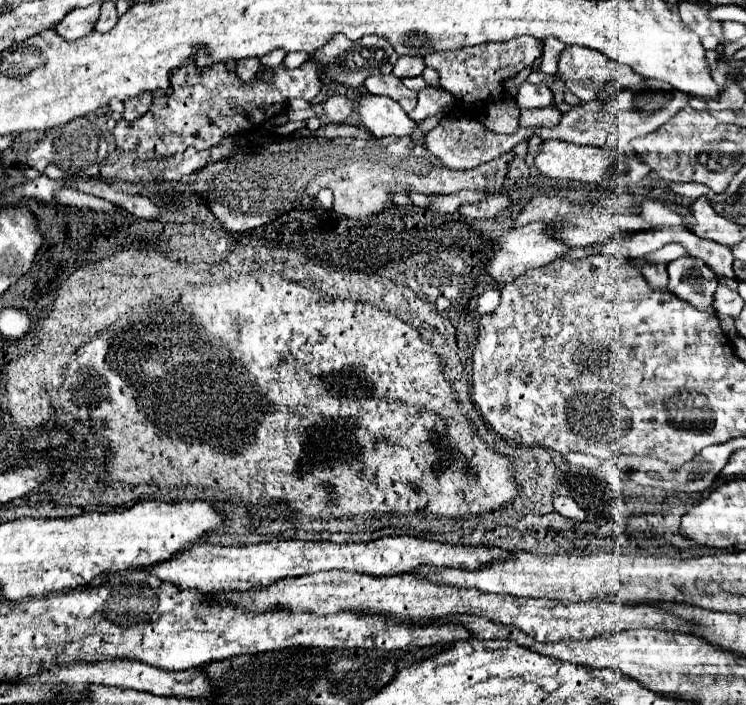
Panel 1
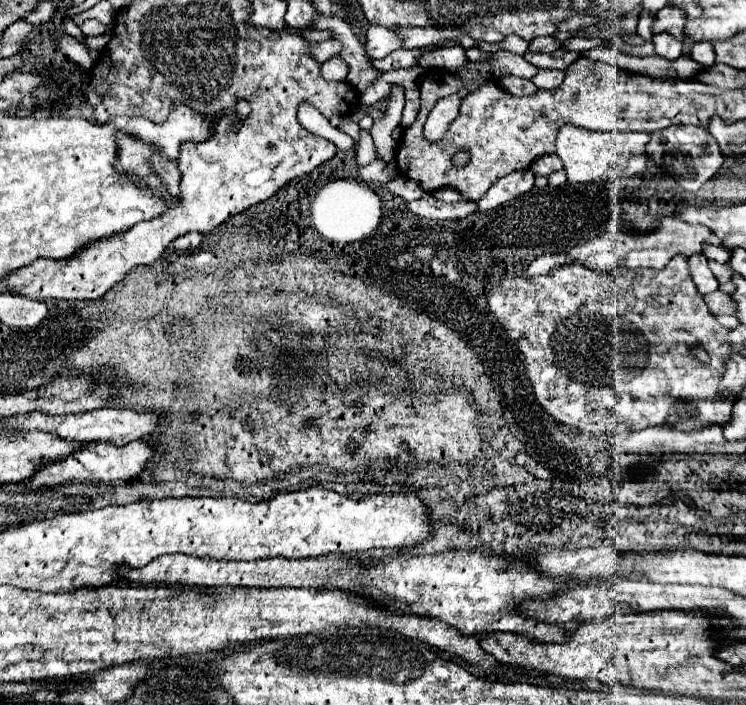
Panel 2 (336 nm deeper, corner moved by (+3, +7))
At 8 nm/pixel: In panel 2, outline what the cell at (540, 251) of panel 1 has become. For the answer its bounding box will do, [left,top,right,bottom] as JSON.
[564,217,726,271]

